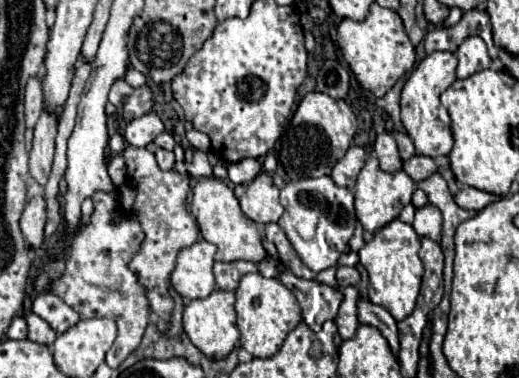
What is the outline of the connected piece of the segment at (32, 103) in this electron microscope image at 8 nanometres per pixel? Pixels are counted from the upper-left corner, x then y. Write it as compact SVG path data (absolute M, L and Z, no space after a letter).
M30 79L26 85L26 99L24 99L24 107L26 107L26 127L34 127L42 109L44 109L44 93L42 93L42 85L40 79Z

